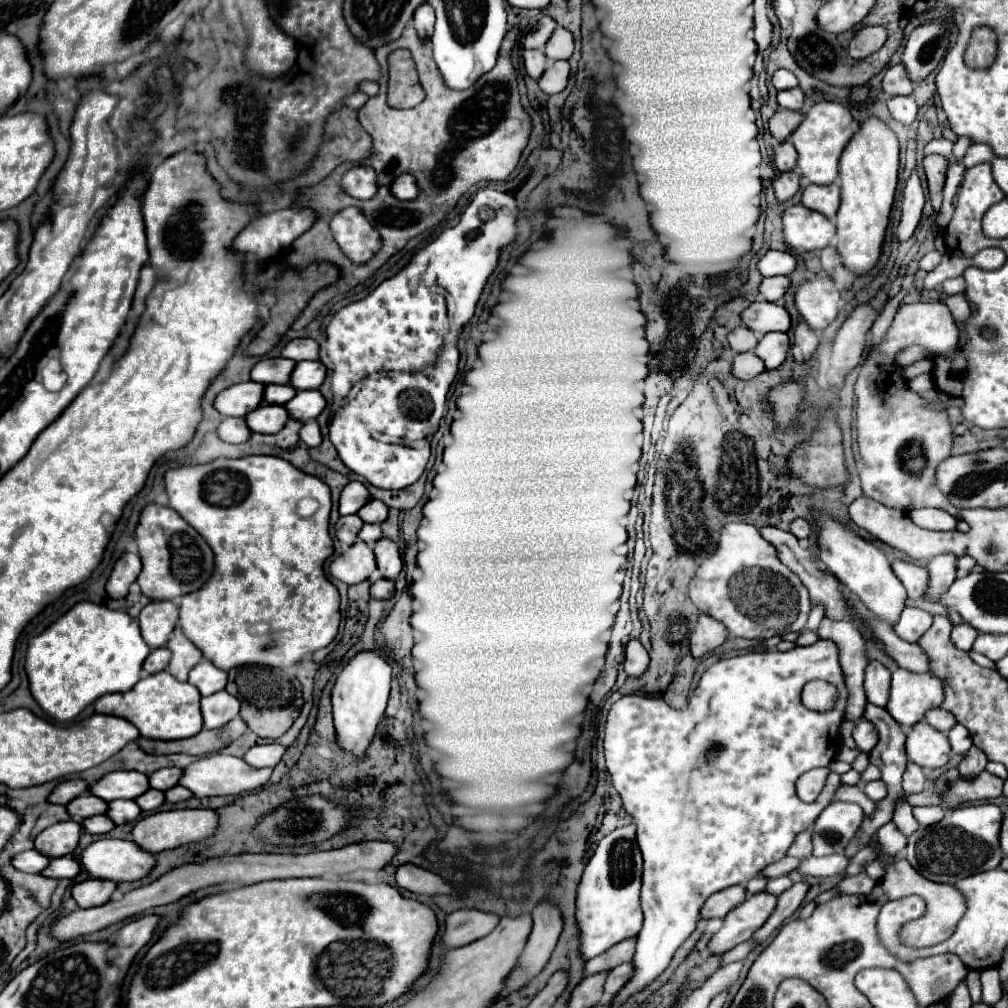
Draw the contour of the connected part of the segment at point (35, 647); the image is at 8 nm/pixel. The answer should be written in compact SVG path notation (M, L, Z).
M90 601L74 605L66 615L62 615L56 623L52 623L42 635L34 637L28 643L26 651L26 675L30 679L30 691L36 703L58 723L72 721L86 705L94 703L98 697L108 693L124 693L130 691L140 681L142 663L148 657L150 647L144 643L140 635L138 623L124 611L112 611L104 605L96 605Z

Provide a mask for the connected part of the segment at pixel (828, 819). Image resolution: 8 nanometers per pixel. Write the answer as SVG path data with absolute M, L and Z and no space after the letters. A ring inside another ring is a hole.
M830 803L812 825L812 855L822 857L832 853L844 853L862 819L864 811L856 803Z

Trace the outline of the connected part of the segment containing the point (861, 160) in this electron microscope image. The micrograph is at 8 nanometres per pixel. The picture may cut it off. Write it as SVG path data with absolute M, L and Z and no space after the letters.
M870 117L860 125L860 131L852 137L840 157L840 187L842 203L834 217L838 255L848 271L862 275L876 267L882 255L882 243L888 227L890 209L894 203L894 191L898 183L898 139L880 121Z

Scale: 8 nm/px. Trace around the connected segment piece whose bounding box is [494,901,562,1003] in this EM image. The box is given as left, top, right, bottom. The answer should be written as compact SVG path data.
M544 901L532 911L532 919L534 919L534 927L528 937L528 943L522 955L518 957L518 963L514 965L510 975L504 979L504 989L494 999L494 1003L526 987L526 983L530 983L530 979L534 979L534 975L538 975L544 969L544 965L550 959L550 953L556 947L556 941L562 933L560 911L552 903Z

